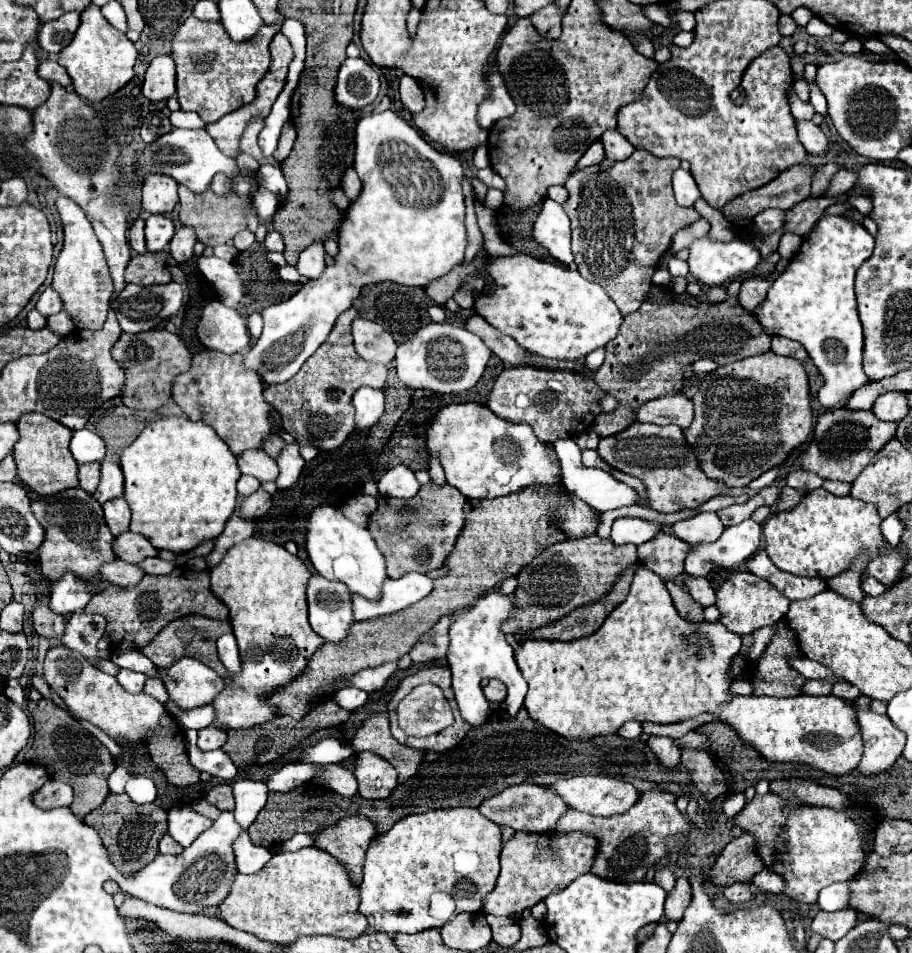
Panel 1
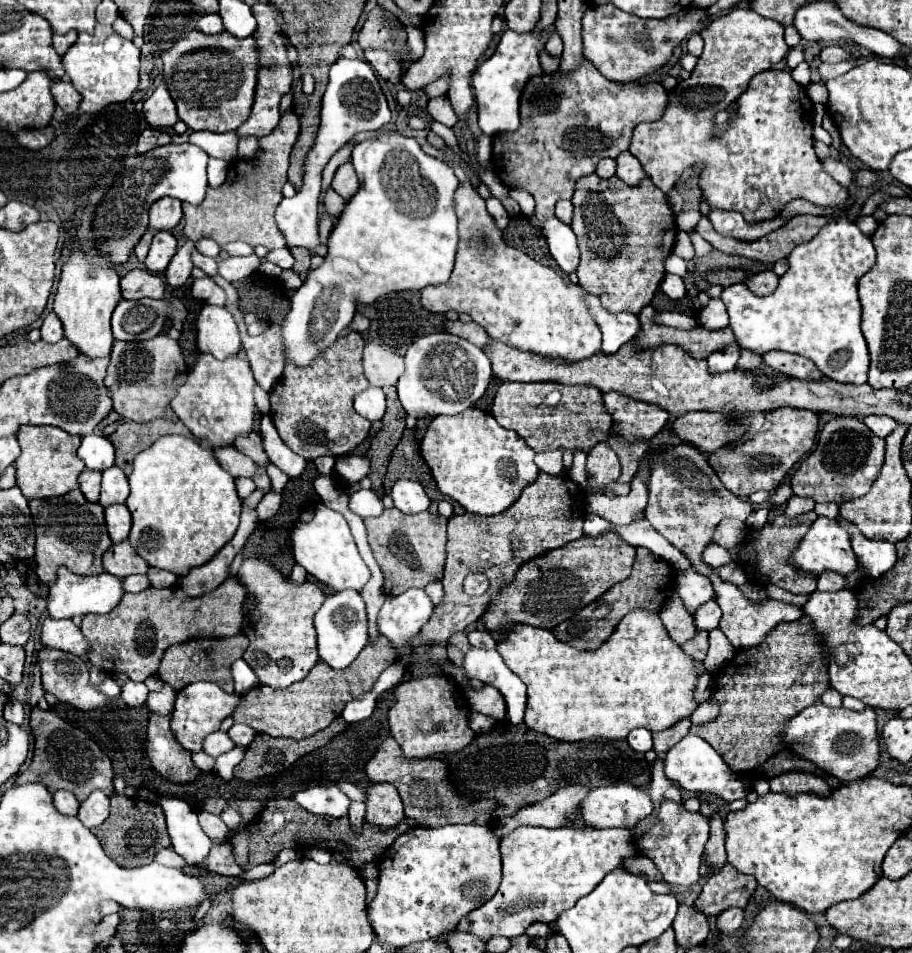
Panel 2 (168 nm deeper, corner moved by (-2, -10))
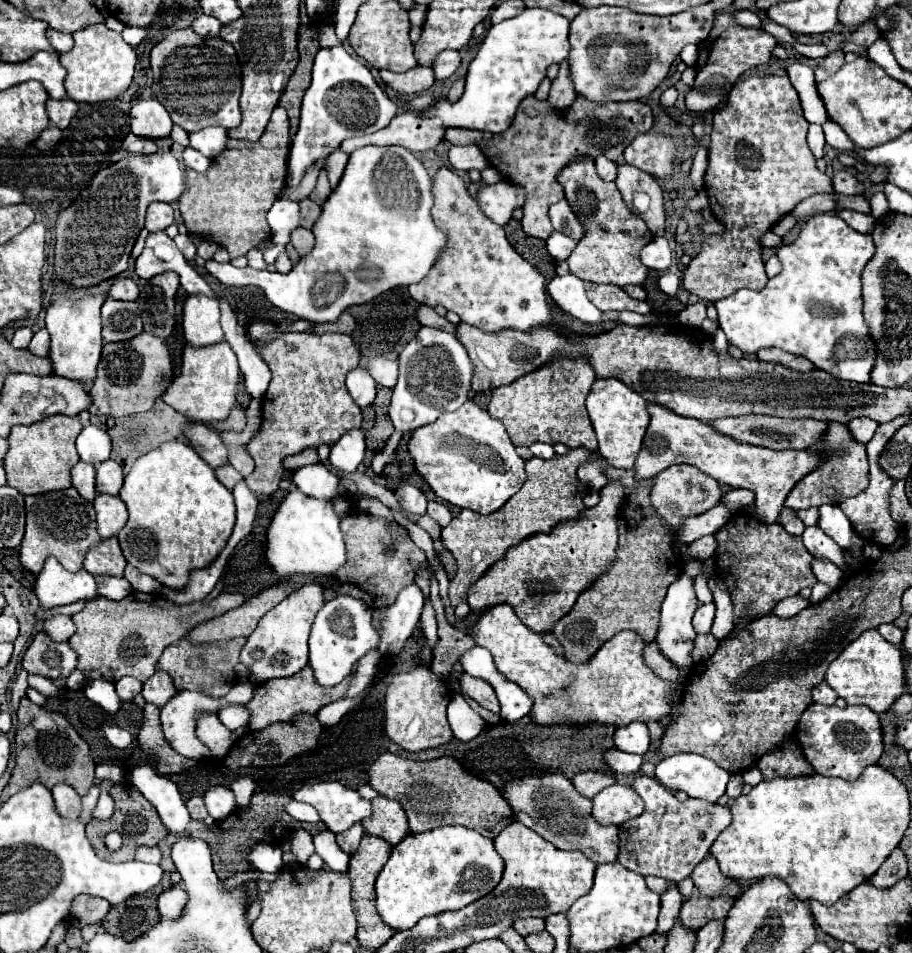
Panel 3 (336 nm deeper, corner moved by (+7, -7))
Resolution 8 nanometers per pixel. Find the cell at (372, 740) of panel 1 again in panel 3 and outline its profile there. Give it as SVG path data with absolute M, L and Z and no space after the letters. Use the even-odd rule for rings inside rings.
M383 752L371 764L367 774L369 786L373 790L401 804L409 820L409 830L413 834L445 824L461 824L493 840L505 826L513 822L513 812L499 790L489 782L467 774L451 756L427 762L413 762L393 752Z

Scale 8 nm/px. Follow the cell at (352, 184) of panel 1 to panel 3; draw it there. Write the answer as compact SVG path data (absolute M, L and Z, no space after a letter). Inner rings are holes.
M337 148L337 150L325 160L325 170L327 170L327 174L329 174L331 188L337 188L337 184L339 184L339 180L341 180L341 176L343 176L343 170L345 170L345 166L347 166L347 158L349 158L349 156Z

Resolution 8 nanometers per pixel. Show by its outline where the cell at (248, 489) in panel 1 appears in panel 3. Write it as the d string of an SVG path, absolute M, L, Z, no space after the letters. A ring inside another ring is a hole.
M229 464L217 468L217 470L215 470L215 476L217 476L217 480L219 480L225 488L229 488L229 490L233 490L235 484L243 480L243 476L241 476L233 466L229 466Z

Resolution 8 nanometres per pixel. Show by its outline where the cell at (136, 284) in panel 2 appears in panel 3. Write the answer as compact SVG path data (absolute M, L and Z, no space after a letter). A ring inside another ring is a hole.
M119 278L109 288L109 296L111 298L117 298L117 300L137 300L139 288L137 288L137 284L135 284L133 278Z

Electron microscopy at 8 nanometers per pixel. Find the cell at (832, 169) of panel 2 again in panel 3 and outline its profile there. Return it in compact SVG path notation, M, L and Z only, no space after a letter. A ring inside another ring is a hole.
M839 170L833 174L833 186L837 194L863 194L863 184L847 170Z

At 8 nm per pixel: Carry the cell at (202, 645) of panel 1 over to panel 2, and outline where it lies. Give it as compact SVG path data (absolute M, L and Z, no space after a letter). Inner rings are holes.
M238 633L234 637L200 639L200 641L190 641L190 643L184 641L184 643L178 643L178 645L172 645L166 649L160 669L158 669L158 677L164 683L168 683L170 687L174 687L176 691L180 691L186 685L196 683L196 681L210 681L210 683L216 683L218 687L222 687L226 693L234 693L234 681L232 681L230 667L236 659L240 659L244 655L246 649L248 649L248 639L242 633Z

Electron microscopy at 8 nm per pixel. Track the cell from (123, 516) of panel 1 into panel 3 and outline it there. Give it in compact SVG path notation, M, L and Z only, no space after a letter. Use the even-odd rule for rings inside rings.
M99 494L93 500L97 512L97 530L101 538L115 536L127 522L127 508L117 496Z

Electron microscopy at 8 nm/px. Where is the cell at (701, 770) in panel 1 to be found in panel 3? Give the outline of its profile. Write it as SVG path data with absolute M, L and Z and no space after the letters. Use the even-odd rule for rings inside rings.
M707 854L705 860L701 860L701 864L697 864L691 878L693 878L697 890L705 896L719 896L723 892L727 892L731 896L737 896L741 892L739 882L723 876L717 860L713 860L711 854Z

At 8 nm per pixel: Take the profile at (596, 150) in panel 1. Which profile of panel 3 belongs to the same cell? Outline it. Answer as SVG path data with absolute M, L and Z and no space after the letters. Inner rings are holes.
M599 156L595 160L595 166L597 166L597 174L603 178L603 180L615 180L617 176L617 164L607 160L605 156Z

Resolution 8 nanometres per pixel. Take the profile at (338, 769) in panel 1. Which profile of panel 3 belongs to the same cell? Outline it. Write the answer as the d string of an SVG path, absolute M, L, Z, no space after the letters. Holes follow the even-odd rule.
M353 824L353 828L347 828L345 832L339 832L339 834L337 834L337 844L339 844L339 848L341 848L343 852L353 854L353 852L357 850L363 834L365 834L365 832L363 832L363 826L361 826L361 824Z

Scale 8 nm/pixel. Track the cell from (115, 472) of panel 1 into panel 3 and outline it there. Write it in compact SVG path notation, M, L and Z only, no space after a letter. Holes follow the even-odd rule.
M105 460L97 466L97 492L117 496L123 486L123 472L115 460Z

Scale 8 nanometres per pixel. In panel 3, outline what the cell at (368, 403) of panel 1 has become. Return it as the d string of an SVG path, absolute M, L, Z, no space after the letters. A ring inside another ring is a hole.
M359 366L359 368L355 368L355 370L351 370L351 372L347 374L347 390L349 390L353 402L355 402L361 410L365 410L365 408L369 408L369 406L373 404L377 386L375 386L373 378L365 372L365 368Z

